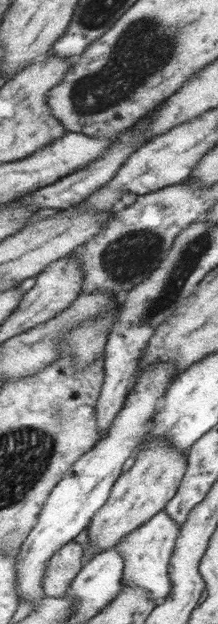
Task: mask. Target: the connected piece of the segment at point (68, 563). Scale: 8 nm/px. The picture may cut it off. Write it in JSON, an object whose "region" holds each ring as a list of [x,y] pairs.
{"region":[[[72,540],[52,555],[42,583],[48,597],[60,597],[66,593],[83,565],[82,551],[83,546]]]}

